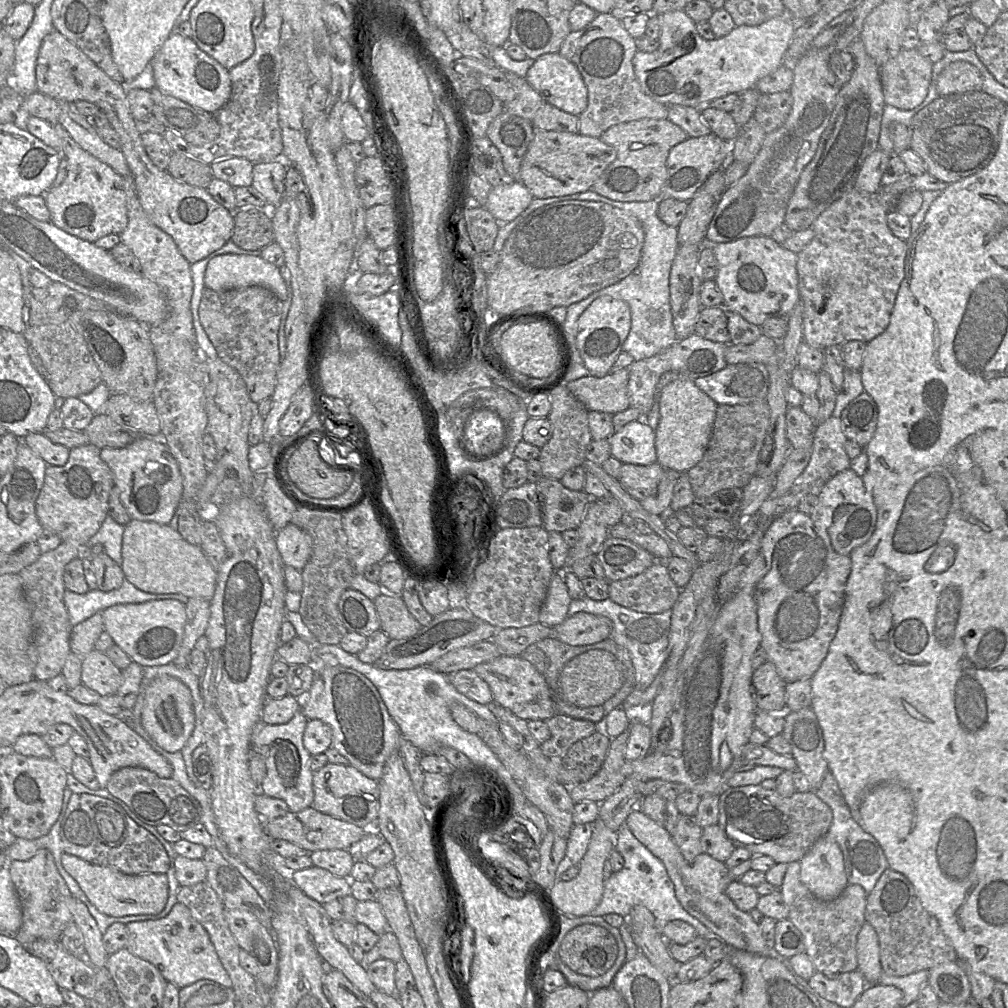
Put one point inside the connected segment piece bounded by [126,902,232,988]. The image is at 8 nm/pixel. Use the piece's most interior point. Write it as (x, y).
(177, 945)

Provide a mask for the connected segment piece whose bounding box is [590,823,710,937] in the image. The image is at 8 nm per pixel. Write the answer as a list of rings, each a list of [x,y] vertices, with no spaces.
[[[625,823],[617,832],[615,849],[623,856],[624,867],[605,880],[602,899],[590,916],[604,917],[609,913],[616,913],[628,919],[632,908],[642,905],[649,909],[657,919],[660,932],[661,925],[671,920],[683,920],[695,928],[697,935],[704,937],[710,935],[708,928],[690,915],[676,898],[674,885],[664,864],[633,835]]]

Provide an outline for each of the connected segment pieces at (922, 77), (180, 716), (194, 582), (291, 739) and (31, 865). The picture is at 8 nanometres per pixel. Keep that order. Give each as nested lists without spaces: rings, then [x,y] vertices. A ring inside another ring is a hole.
[[[902,48],[880,68],[885,104],[902,110],[921,104],[931,84],[933,64],[917,48]]]
[[[167,676],[154,679],[145,690],[141,724],[149,736],[162,749],[170,753],[180,751],[195,726],[195,716],[189,688],[174,677]]]
[[[131,520],[124,529],[121,568],[125,578],[138,589],[152,594],[181,593],[188,598],[211,601],[217,572],[201,547],[187,542],[168,525]]]
[[[299,710],[285,724],[259,722],[251,738],[252,753],[263,757],[267,769],[258,793],[284,800],[291,812],[299,812],[310,807],[314,799],[313,772],[310,768],[311,754],[303,744],[307,721],[302,710]]]
[[[43,848],[30,860],[9,862],[7,866],[23,912],[22,926],[15,934],[16,940],[22,945],[35,938],[60,940],[66,925],[73,921],[70,911],[73,895],[57,869],[53,854]]]

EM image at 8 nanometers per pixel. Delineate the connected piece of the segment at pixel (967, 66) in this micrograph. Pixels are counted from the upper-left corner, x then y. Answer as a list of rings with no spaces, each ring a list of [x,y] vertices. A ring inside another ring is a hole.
[[[966,61],[950,63],[936,80],[939,96],[981,91],[982,83],[979,70]]]

